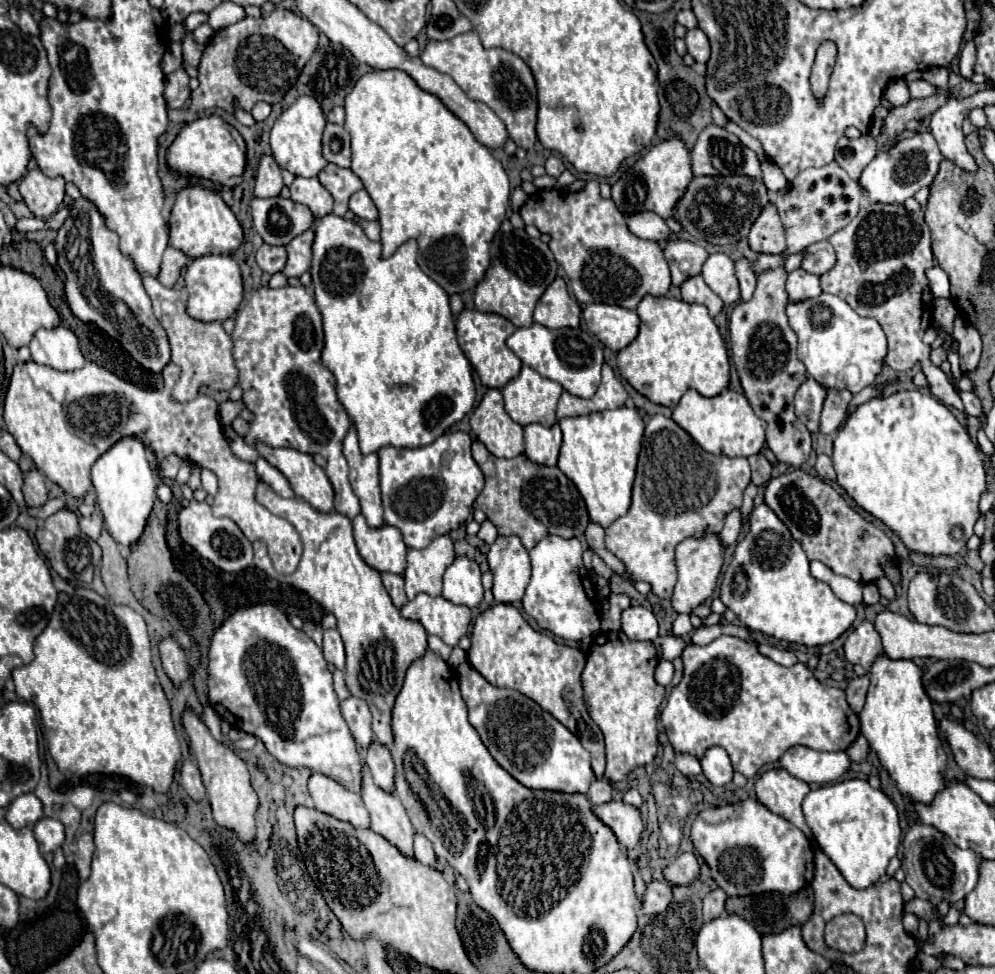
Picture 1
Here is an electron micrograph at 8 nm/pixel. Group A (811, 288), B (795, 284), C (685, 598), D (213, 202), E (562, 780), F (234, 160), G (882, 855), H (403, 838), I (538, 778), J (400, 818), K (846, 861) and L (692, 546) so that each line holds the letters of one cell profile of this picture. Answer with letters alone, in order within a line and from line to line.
A B
C L
D
E I
F
G K
H J

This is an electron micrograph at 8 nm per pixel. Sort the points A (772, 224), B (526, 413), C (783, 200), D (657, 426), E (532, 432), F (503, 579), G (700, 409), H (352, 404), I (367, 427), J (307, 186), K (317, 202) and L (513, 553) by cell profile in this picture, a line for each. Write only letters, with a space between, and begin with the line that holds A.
A
B
C
D
E
F L
G
H I
J K

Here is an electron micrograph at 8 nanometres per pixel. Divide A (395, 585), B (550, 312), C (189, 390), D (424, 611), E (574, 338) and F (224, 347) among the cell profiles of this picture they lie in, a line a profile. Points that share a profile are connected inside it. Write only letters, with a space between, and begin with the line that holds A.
A
B
C F
D
E

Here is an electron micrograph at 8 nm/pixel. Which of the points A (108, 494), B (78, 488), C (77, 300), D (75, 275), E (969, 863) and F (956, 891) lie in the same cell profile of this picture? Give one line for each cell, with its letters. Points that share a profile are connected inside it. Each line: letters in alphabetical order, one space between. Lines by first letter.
A
B
C D
E F

